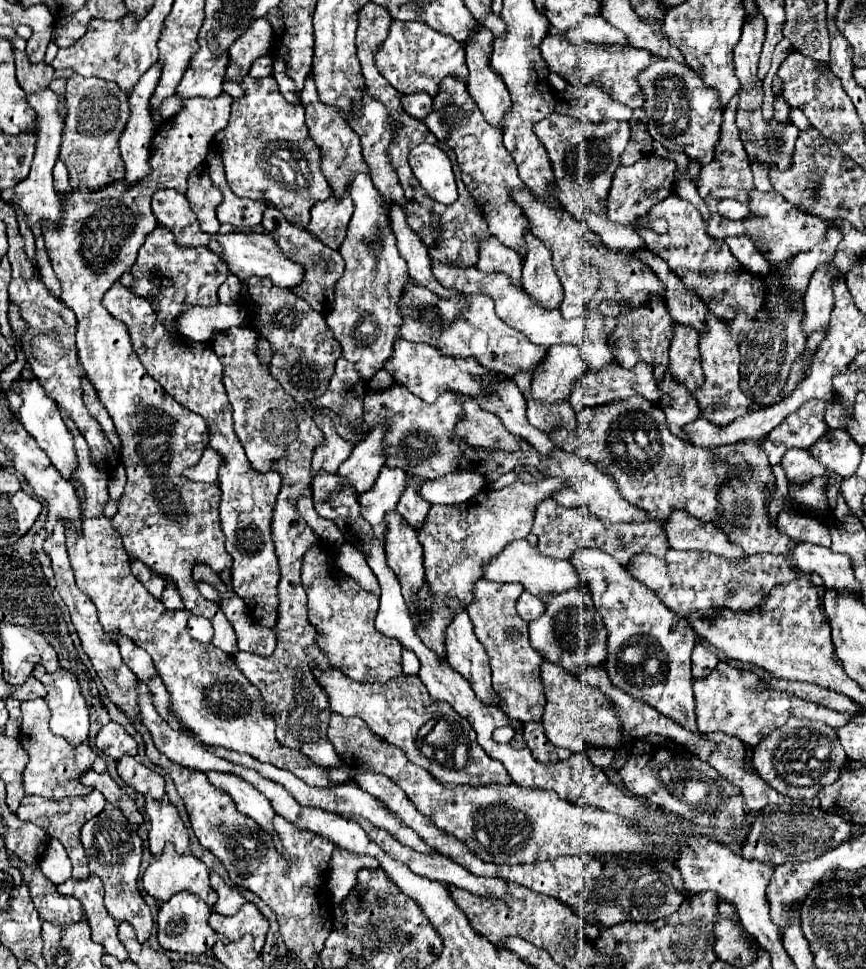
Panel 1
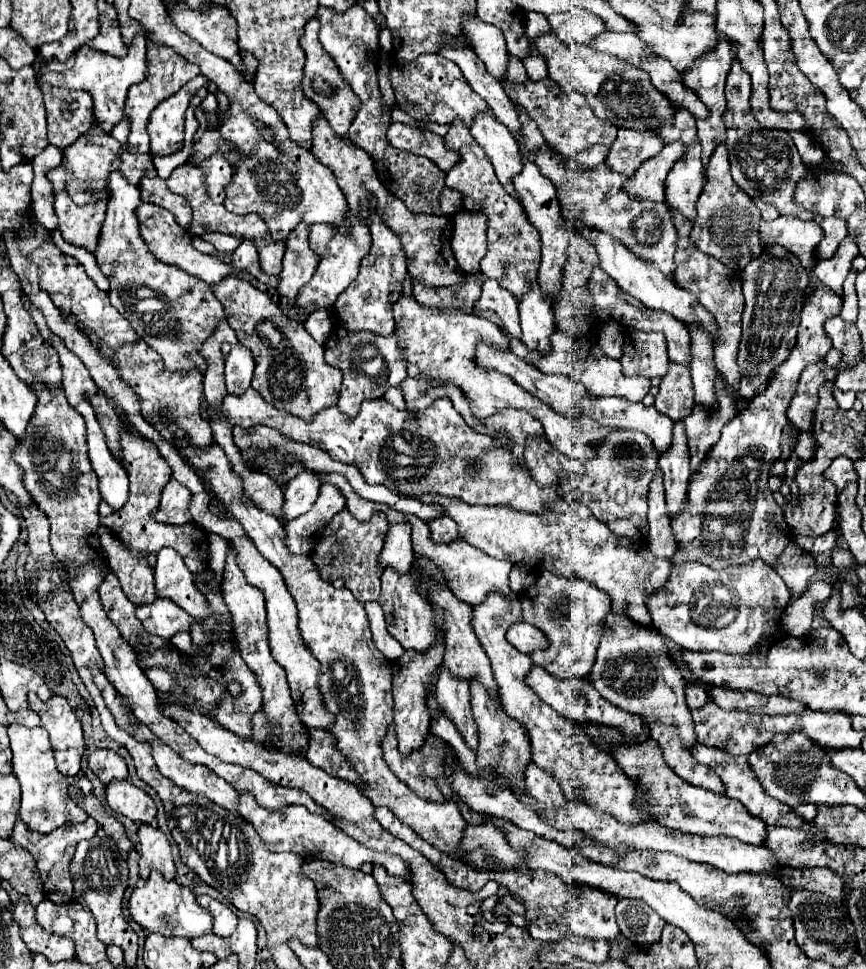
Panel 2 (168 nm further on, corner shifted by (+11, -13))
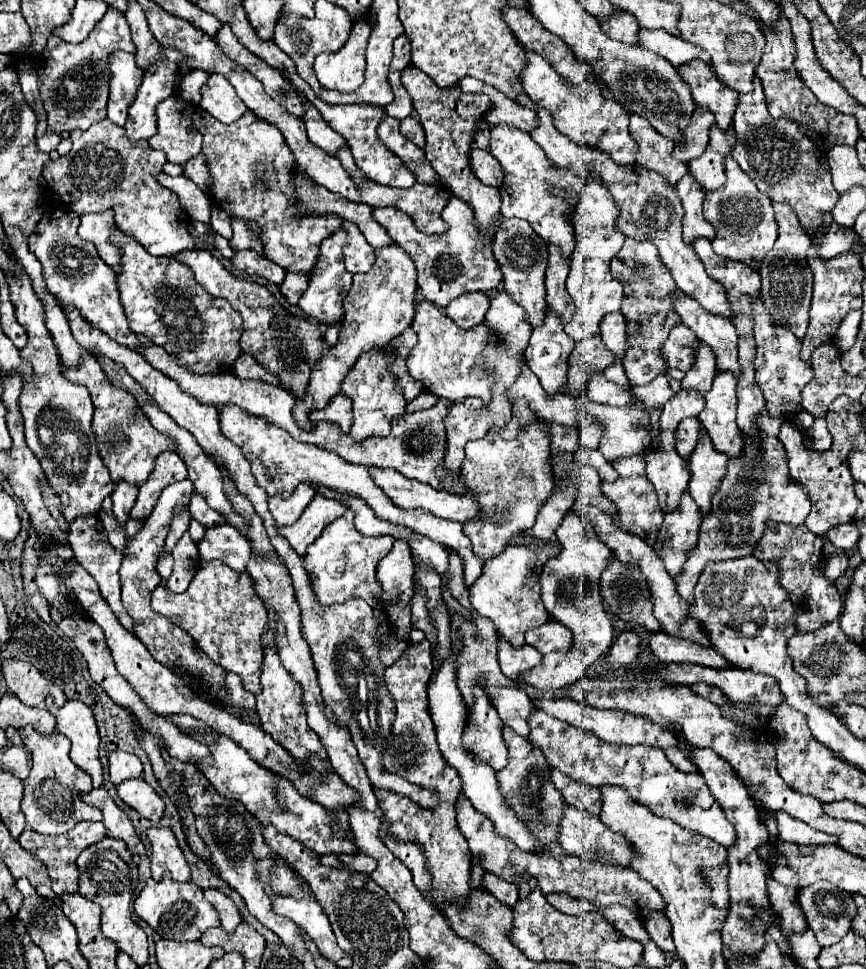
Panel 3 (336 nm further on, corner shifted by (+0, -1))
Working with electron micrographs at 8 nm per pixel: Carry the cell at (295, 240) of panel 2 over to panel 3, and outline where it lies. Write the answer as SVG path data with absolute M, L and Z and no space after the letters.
M287 272L283 284L281 284L281 292L283 296L287 296L287 300L291 304L297 304L299 298L303 296L303 292L307 290L307 274L303 272Z

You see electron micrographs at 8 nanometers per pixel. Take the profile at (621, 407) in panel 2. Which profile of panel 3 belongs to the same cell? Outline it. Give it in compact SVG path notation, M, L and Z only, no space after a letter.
M685 418L683 422L679 422L675 430L675 450L681 458L691 456L691 450L695 448L699 432L701 432L701 424L697 418Z

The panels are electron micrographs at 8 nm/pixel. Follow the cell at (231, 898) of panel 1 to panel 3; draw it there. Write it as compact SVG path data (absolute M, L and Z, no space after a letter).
M205 890L205 898L207 898L207 902L211 902L217 908L223 930L233 932L241 924L241 914L229 896L225 896L219 890Z

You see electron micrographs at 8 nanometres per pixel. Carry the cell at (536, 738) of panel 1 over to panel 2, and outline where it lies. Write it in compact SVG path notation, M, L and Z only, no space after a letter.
M530 764L526 768L526 790L546 806L566 806L568 800L564 792L560 790L560 784L546 772L542 772L538 766Z

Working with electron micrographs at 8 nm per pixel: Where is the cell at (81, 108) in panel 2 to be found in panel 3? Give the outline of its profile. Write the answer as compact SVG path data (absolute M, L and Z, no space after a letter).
M109 8L103 20L79 44L67 44L57 36L49 38L45 50L35 60L35 68L39 74L39 90L45 102L47 122L51 130L59 134L71 130L87 130L91 124L107 116L107 96L109 96L107 58L109 52L115 50L135 52L135 44L131 42L131 30L125 20L125 14L119 12L117 8Z

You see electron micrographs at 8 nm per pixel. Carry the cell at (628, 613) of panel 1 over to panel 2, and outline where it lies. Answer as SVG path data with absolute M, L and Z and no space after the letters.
M610 612L602 628L602 642L596 652L596 664L588 680L610 704L630 714L640 714L648 720L652 738L656 738L656 742L660 744L664 760L680 778L694 786L726 796L724 784L720 782L720 778L716 778L716 774L712 774L712 768L698 764L690 754L690 746L692 742L696 742L696 734L692 726L692 714L684 698L686 682L678 666L668 658L666 640L658 630L644 628L624 614Z

